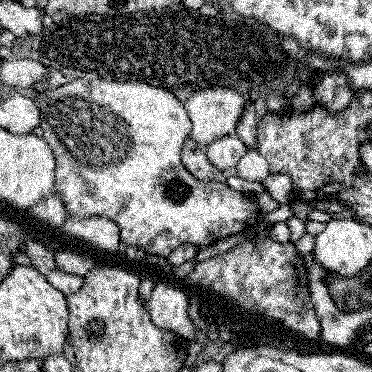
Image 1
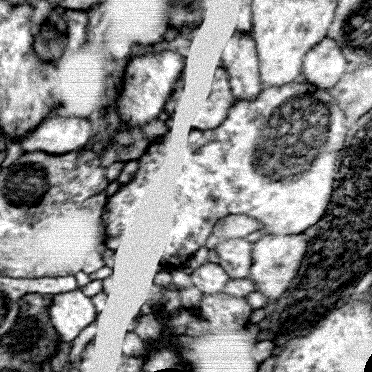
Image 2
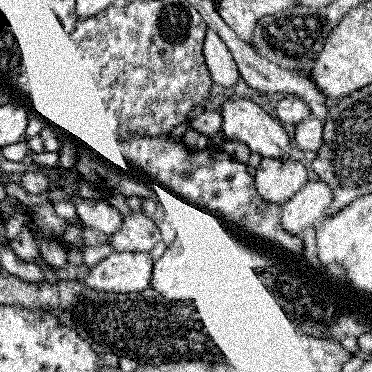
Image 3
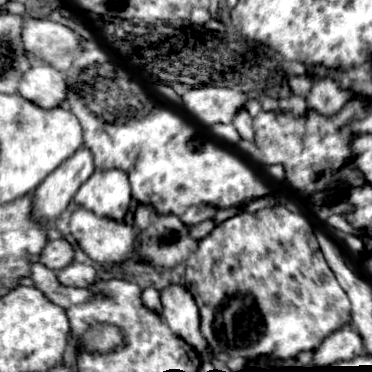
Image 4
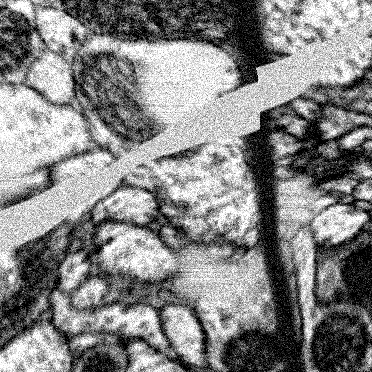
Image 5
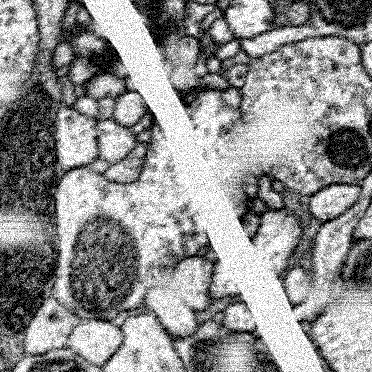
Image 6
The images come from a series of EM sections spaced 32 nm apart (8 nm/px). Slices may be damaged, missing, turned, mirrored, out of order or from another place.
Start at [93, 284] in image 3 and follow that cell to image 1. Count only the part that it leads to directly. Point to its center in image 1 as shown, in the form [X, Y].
[213, 114]

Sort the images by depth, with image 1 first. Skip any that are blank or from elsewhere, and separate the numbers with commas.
1, 4, 2, 5, 6, 3

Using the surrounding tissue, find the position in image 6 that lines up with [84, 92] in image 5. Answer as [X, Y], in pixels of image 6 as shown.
[105, 313]

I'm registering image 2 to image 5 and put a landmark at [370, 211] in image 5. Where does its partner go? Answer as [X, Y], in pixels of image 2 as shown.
[76, 341]

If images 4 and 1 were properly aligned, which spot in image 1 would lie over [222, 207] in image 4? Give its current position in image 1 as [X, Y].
[199, 249]

